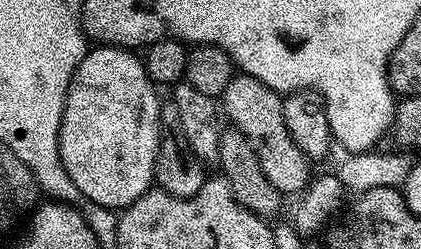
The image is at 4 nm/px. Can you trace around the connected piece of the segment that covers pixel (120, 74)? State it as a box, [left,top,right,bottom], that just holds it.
[59,46,163,210]

